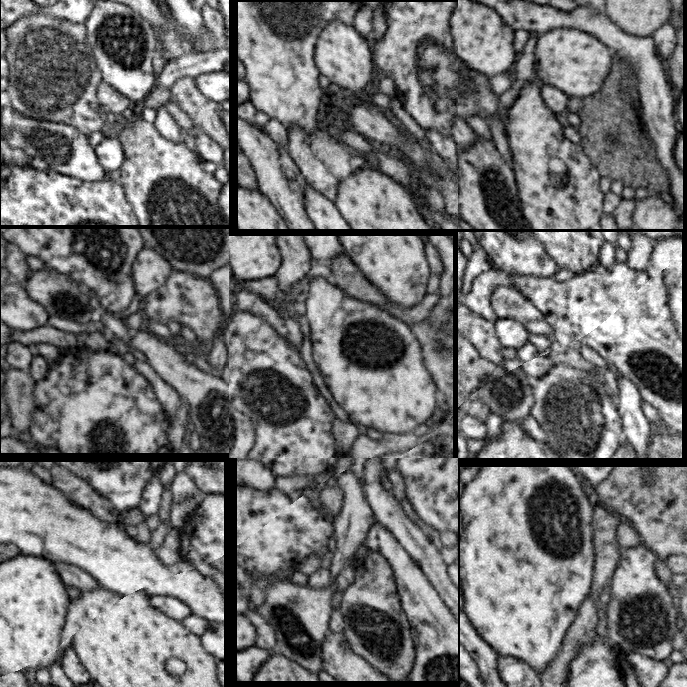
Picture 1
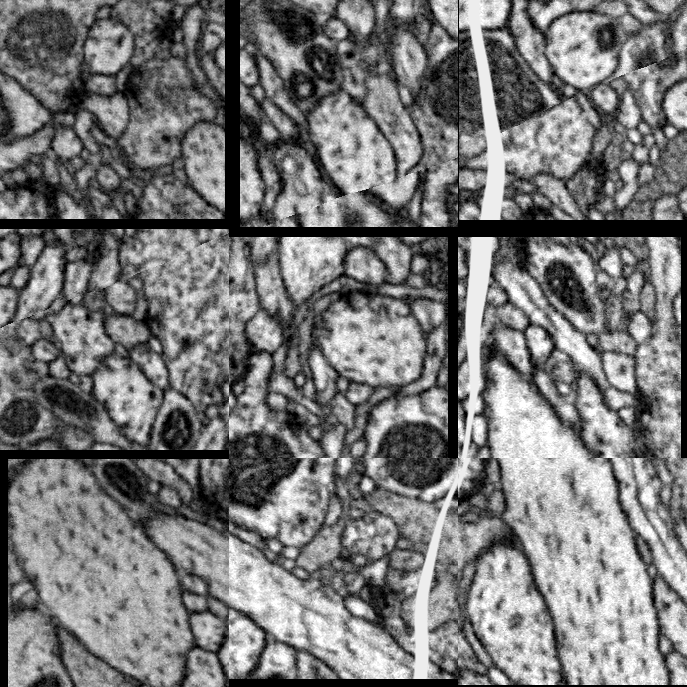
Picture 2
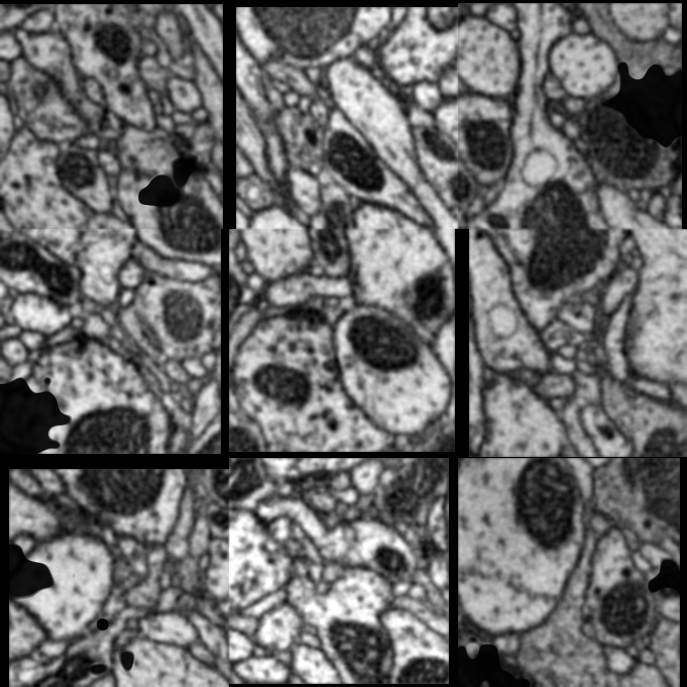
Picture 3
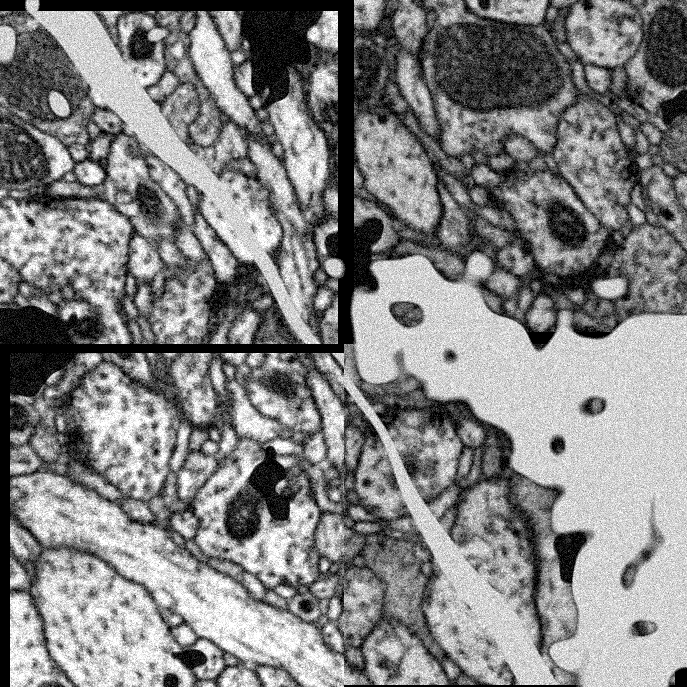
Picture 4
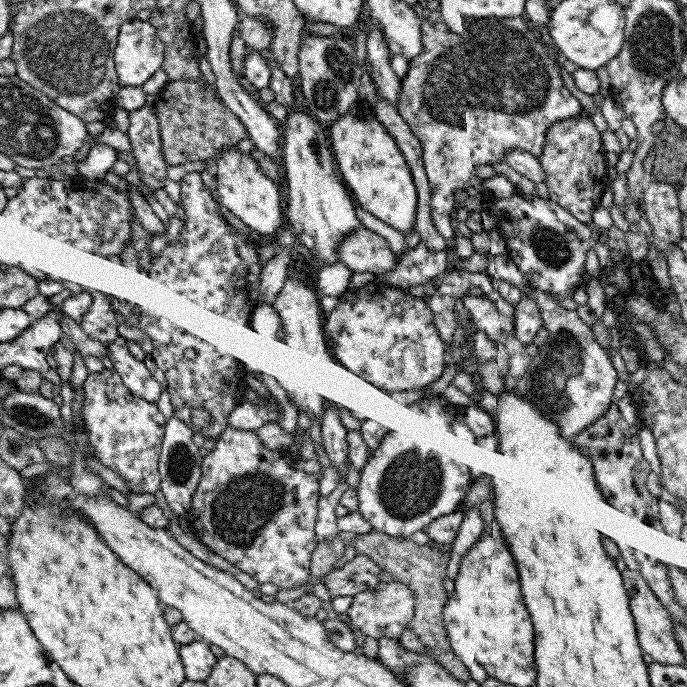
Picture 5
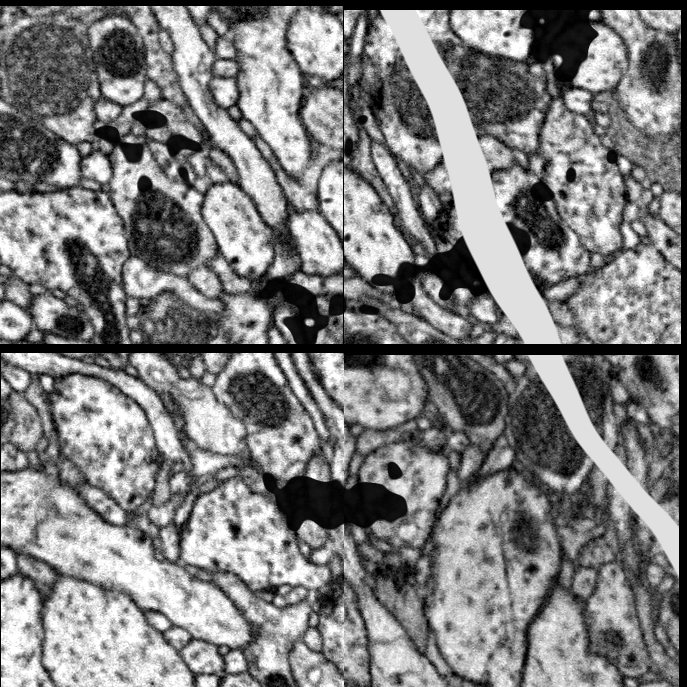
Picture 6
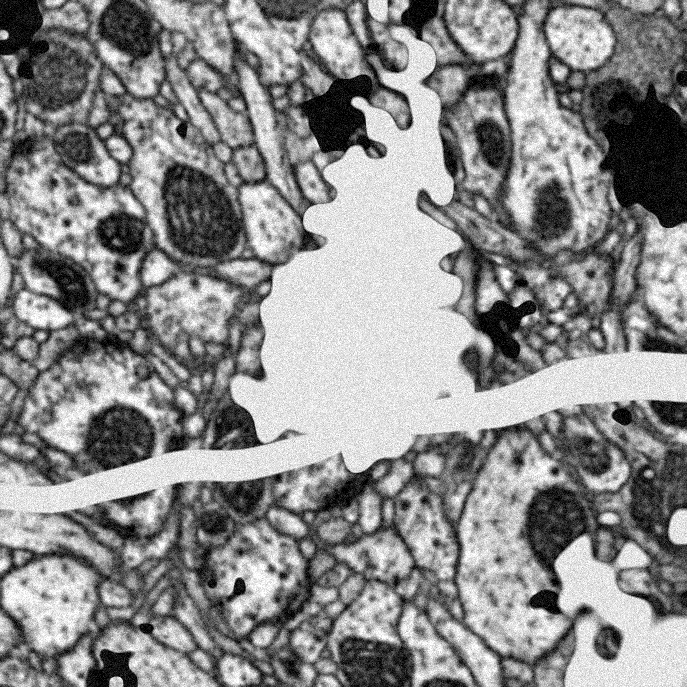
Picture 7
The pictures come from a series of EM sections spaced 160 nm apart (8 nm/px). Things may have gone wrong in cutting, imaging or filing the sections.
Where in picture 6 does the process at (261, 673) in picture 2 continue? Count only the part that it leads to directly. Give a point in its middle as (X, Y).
(275, 632)

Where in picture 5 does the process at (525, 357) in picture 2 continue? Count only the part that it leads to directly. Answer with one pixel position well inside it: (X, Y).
(487, 318)

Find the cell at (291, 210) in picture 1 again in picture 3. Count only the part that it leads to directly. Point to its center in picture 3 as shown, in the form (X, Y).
(290, 292)

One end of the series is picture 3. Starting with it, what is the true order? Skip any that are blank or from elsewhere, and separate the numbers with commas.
3, 7, 1, 6, 4, 5, 2

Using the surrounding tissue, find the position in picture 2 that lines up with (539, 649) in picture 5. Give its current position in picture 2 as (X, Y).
(560, 646)

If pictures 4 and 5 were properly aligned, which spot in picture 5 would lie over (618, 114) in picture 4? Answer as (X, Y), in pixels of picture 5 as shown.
(599, 115)

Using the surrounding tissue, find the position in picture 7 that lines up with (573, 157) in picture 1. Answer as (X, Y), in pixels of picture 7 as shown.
(577, 130)

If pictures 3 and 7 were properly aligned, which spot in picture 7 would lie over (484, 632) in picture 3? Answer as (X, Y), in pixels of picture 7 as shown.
(497, 646)

